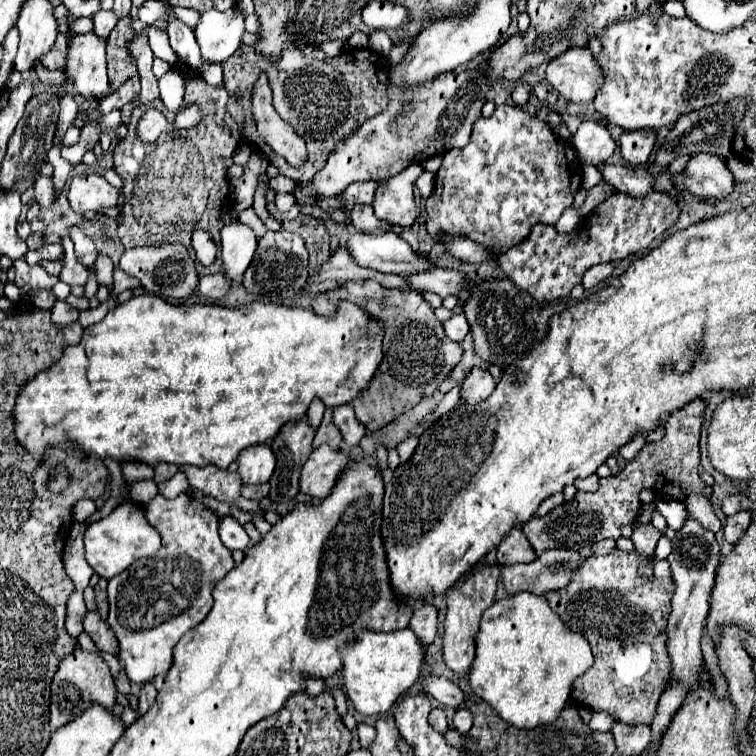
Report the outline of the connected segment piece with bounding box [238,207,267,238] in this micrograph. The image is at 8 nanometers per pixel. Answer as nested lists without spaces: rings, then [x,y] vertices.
[[[252,207],[243,210],[239,214],[238,220],[240,220],[240,222],[242,222],[243,224],[246,224],[247,226],[250,226],[254,230],[258,238],[264,236],[267,231],[265,225],[255,214]]]

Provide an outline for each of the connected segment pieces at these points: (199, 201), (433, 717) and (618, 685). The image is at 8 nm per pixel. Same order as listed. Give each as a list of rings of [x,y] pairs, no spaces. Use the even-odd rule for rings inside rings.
[[[189,77],[186,78],[184,106],[196,103],[204,108],[204,118],[196,128],[168,132],[162,134],[154,144],[141,146],[135,128],[148,108],[140,105],[135,108],[140,110],[133,110],[131,114],[126,138],[119,141],[113,152],[114,168],[123,179],[121,192],[124,194],[124,212],[118,218],[118,238],[122,240],[126,250],[136,246],[162,244],[184,244],[186,248],[190,248],[190,236],[198,228],[210,232],[216,244],[221,243],[222,222],[218,220],[216,208],[218,204],[224,204],[228,196],[228,190],[224,190],[220,182],[228,180],[222,158],[234,154],[234,148],[238,148],[236,140],[242,140],[242,134],[232,116],[228,114],[227,102],[232,94],[224,89],[225,85],[214,87],[206,84],[203,79],[190,79],[189,82],[187,79]],[[162,164],[164,168],[160,168]],[[162,170],[166,170],[166,176]],[[174,196],[180,196],[178,202],[184,204],[186,212],[174,212]],[[126,206],[132,208],[132,216],[126,216]]]
[[[434,708],[434,710],[430,712],[430,716],[428,716],[428,722],[430,722],[430,726],[432,726],[436,732],[440,732],[440,734],[444,734],[444,732],[448,730],[448,720],[446,720],[446,714],[442,712],[442,708]]]
[[[614,550],[606,556],[588,556],[566,588],[544,594],[564,624],[584,634],[592,646],[592,668],[572,684],[572,700],[578,706],[604,710],[626,724],[652,722],[658,698],[670,678],[666,620],[672,592],[674,584],[666,560],[656,560],[654,556],[644,560],[636,550]],[[642,562],[652,564],[652,578],[638,574]]]

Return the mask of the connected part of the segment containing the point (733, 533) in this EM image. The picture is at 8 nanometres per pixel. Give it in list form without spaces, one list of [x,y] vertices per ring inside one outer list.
[[[742,510],[742,512],[726,518],[726,528],[724,528],[724,538],[726,538],[726,542],[736,544],[736,542],[742,538],[744,530],[748,528],[750,520],[752,520],[752,514],[750,514],[748,510]]]

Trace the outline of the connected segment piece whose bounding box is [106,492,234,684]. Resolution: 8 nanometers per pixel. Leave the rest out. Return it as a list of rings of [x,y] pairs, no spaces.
[[[186,492],[178,494],[174,500],[168,500],[158,494],[154,500],[146,504],[144,510],[146,510],[146,520],[162,536],[162,548],[152,558],[136,560],[128,570],[124,570],[120,576],[114,576],[108,582],[110,614],[106,622],[118,640],[118,660],[128,680],[134,684],[150,682],[158,674],[166,674],[170,670],[172,658],[174,658],[172,654],[174,646],[190,628],[198,626],[208,616],[214,604],[212,590],[216,582],[234,568],[232,552],[222,544],[218,536],[218,524],[222,520],[218,512],[206,508],[202,502],[194,500]]]

